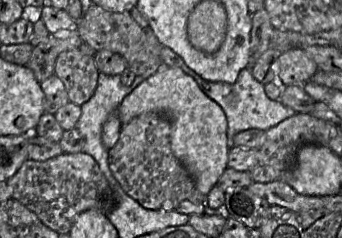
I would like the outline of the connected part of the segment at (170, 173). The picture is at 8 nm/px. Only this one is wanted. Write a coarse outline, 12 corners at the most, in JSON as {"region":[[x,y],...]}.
{"region":[[171,122],[123,124],[108,165],[146,209],[206,196],[172,152]]}

